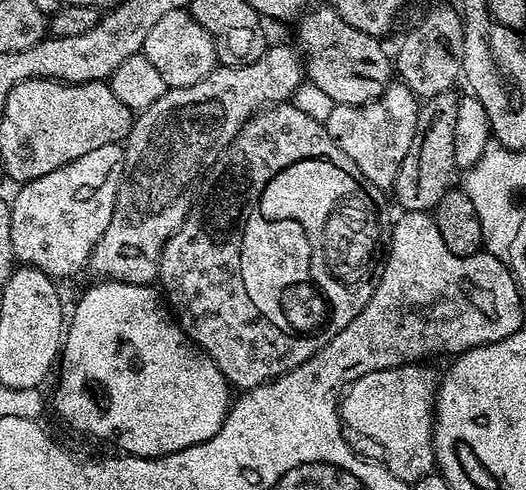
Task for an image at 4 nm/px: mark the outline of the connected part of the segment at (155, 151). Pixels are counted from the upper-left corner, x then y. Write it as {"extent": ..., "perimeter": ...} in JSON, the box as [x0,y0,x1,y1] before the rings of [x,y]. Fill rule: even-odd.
{"extent":[87,45,306,286],"perimeter":[[[269,45],[254,64],[245,66],[221,66],[211,70],[198,84],[173,86],[150,108],[139,111],[132,123],[132,131],[126,139],[124,155],[124,179],[116,197],[114,216],[88,259],[87,269],[93,270],[100,280],[133,282],[139,286],[157,281],[160,272],[160,254],[168,238],[174,236],[194,208],[192,193],[219,160],[221,154],[238,136],[239,130],[256,113],[265,107],[287,103],[306,78],[306,67],[301,55],[288,46]]]}

